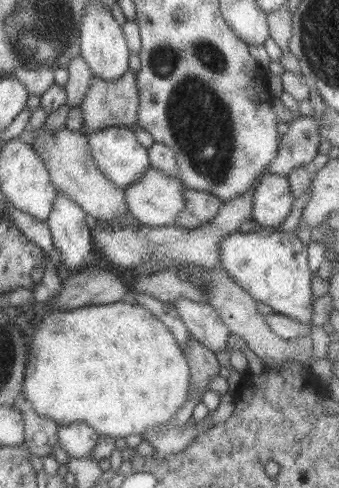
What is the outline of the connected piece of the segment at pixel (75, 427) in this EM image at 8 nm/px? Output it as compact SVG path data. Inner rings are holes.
M83 423L57 427L57 444L71 458L90 456L90 450L94 448L97 437L99 436L96 432Z

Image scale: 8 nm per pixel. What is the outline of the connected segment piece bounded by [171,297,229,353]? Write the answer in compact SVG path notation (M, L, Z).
M179 297L171 302L174 306L176 313L182 320L188 332L188 338L196 340L199 344L209 349L211 352L223 351L226 348L227 336L229 332L221 319L217 316L215 309L207 302L199 302L195 300L185 300Z

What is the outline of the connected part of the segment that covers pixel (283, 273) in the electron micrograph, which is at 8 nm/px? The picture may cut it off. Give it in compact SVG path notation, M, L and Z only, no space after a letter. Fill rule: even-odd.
M272 229L255 230L254 232L233 233L219 241L219 266L253 300L262 302L272 308L274 313L297 319L311 326L311 273L307 267L306 246L298 239L296 231L279 232Z

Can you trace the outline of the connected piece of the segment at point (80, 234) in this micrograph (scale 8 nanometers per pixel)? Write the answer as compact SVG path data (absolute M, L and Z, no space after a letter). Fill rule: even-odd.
M56 192L45 221L53 251L61 264L72 273L79 271L77 268L83 266L91 253L92 234L84 218L85 212L78 204Z

